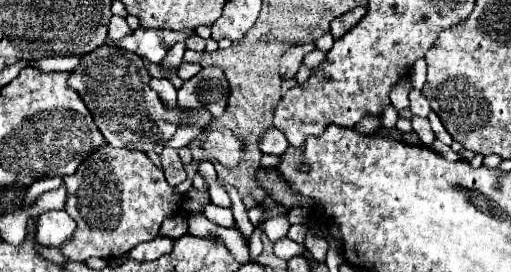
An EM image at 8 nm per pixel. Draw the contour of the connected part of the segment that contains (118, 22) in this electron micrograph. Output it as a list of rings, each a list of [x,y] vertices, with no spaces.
[[[112,16],[110,26],[108,26],[108,38],[110,38],[112,42],[118,42],[118,40],[122,40],[122,38],[128,36],[128,34],[132,34],[132,30],[130,30],[130,26],[126,24],[126,20],[120,18],[120,16]]]

